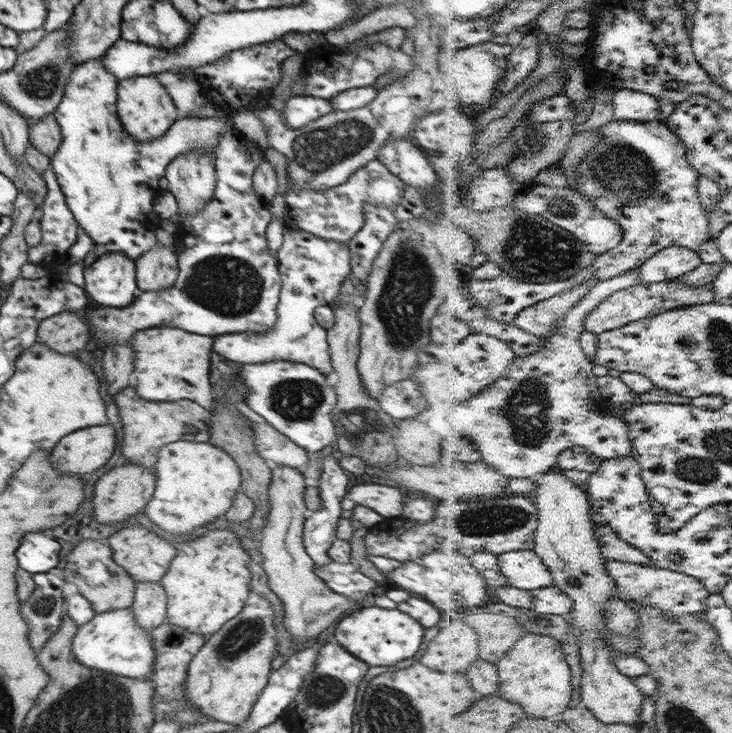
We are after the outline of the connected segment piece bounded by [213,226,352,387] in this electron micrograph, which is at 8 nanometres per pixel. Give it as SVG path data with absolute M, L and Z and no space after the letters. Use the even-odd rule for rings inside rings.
M296 226L284 228L283 243L276 254L278 260L278 270L282 282L282 290L279 294L279 304L277 306L278 321L272 330L262 335L250 333L222 334L213 338L213 352L232 360L232 362L252 362L261 364L262 362L290 361L306 364L316 368L326 376L327 383L334 387L338 382L336 370L332 367L331 355L327 344L327 330L319 326L315 320L315 310L319 306L335 306L340 295L340 287L347 280L351 266L351 251L346 243L329 241L324 238L310 234Z

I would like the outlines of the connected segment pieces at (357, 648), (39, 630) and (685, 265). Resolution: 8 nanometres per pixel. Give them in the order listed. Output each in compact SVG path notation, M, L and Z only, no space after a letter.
M371 604L363 605L344 616L338 621L332 630L330 630L331 639L350 654L354 654L356 658L364 660L369 666L392 666L398 664L406 658L412 658L420 646L422 646L422 636L424 636L424 628L420 626L420 622L416 622L414 618L410 618L408 614L402 614L400 610L386 610Z
M49 571L33 574L34 590L30 598L19 604L20 614L28 624L28 642L32 650L41 648L56 634L65 612L62 586L65 580Z
M674 245L658 252L642 267L640 283L659 283L680 279L696 270L705 260L702 255L686 246Z

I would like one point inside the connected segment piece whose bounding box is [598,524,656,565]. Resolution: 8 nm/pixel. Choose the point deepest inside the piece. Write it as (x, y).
(615, 547)

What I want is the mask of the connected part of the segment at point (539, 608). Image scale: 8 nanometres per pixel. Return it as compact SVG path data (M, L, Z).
M550 585L534 591L534 609L541 614L558 614L570 617L576 602L558 585Z

